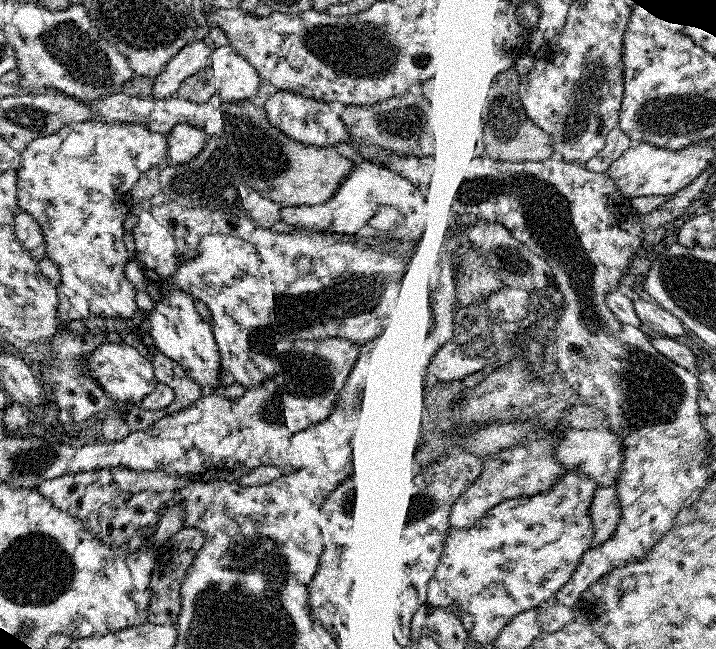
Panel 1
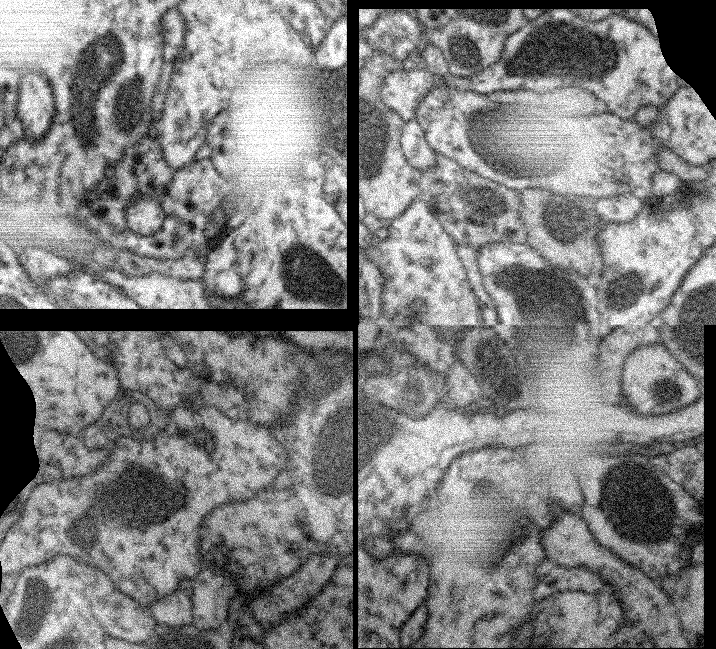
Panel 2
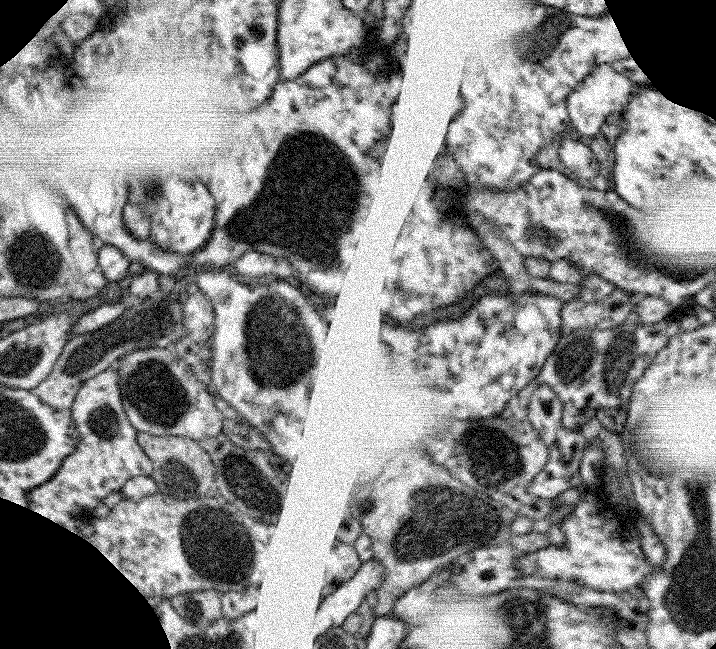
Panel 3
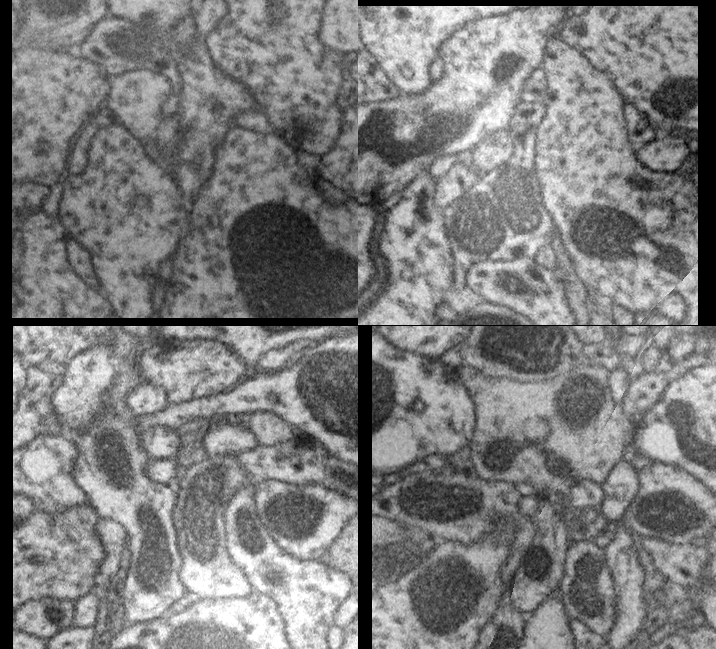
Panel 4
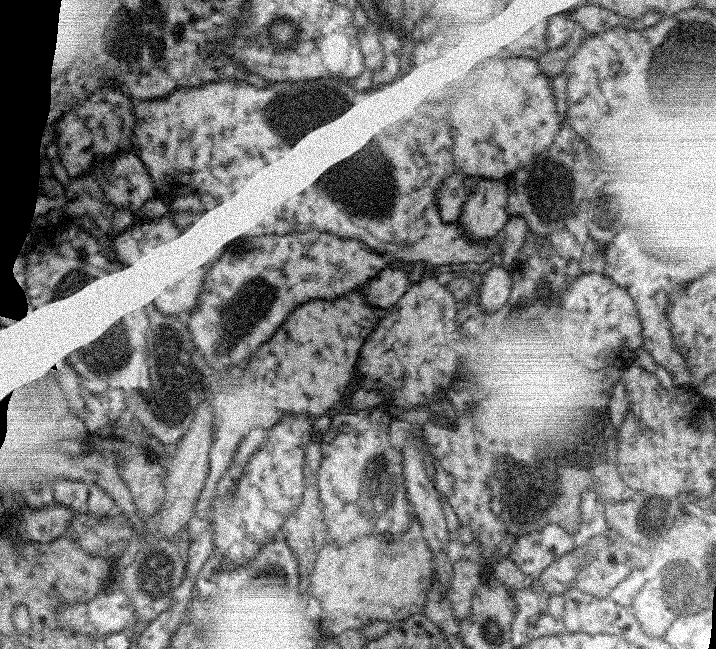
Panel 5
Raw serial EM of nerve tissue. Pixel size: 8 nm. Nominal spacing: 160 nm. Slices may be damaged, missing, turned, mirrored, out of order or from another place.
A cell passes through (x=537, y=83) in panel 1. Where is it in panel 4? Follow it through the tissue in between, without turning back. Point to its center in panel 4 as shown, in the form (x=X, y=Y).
(x=308, y=593)

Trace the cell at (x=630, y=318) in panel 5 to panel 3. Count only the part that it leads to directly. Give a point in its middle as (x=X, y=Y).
(x=161, y=397)

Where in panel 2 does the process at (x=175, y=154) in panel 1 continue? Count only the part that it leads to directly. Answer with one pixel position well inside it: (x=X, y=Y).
(x=333, y=51)

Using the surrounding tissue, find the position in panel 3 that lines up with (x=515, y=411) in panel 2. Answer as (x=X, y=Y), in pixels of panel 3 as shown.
(x=154, y=300)

